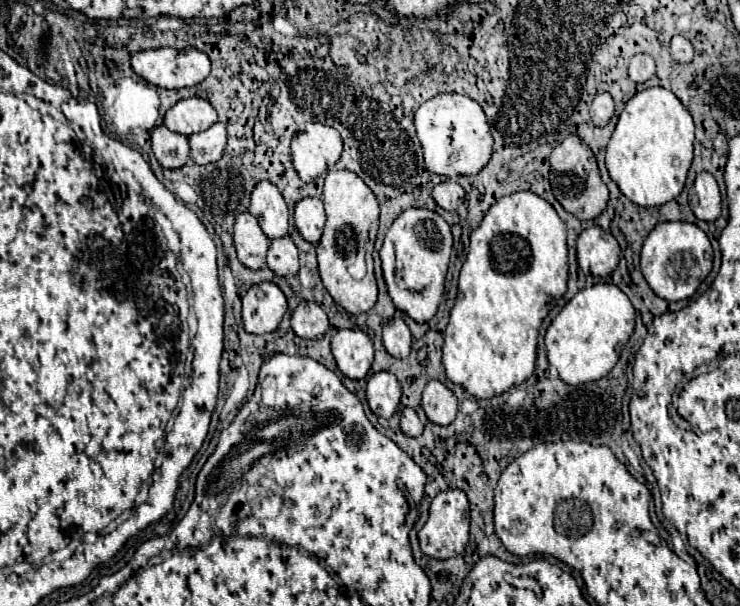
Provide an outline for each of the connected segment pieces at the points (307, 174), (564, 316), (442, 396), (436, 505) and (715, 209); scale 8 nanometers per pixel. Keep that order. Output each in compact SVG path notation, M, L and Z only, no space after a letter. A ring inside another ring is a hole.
M307 123L305 129L299 131L291 139L291 161L293 161L299 177L307 183L313 181L315 177L319 177L321 173L325 173L331 165L335 165L341 157L341 151L343 151L343 143L341 143L339 131L333 127L327 127L323 123Z
M597 283L583 287L567 305L553 317L547 333L545 347L547 359L557 369L559 379L567 385L581 385L603 379L619 361L619 343L633 335L635 309L627 295L611 285Z
M431 379L423 391L423 411L437 425L453 423L457 415L457 397L455 393L437 379Z
M447 489L437 493L429 509L429 519L425 527L419 531L421 551L435 559L449 559L453 555L459 555L465 549L467 539L469 539L469 499L465 491Z
M703 171L697 175L693 189L689 191L689 207L697 219L715 221L721 213L721 195L717 181L711 173Z

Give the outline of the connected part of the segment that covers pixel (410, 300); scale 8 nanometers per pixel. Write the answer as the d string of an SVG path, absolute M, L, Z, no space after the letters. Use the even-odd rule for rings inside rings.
M405 209L389 227L379 251L387 291L397 309L405 311L417 323L429 321L443 299L447 265L453 249L453 237L447 221L429 209Z

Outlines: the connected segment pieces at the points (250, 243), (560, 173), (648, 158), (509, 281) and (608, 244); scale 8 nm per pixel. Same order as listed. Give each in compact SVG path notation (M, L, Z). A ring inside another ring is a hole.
M249 211L237 215L233 241L237 247L237 257L243 265L247 265L249 269L259 269L265 265L269 239L263 233L257 217L253 217Z
M567 135L553 151L551 151L551 189L555 199L577 219L595 219L607 205L609 189L601 181L597 159L593 151L581 141L579 135Z
M647 87L635 93L625 103L625 109L619 115L617 127L611 135L611 141L607 143L607 155L605 155L607 171L629 201L641 207L665 205L667 201L675 199L685 185L687 171L693 159L693 139L695 139L693 119L685 109L685 105L675 97L675 93L665 87Z
M517 191L497 199L481 225L471 233L467 259L459 273L457 299L445 329L443 365L447 377L463 385L477 399L491 399L531 377L537 357L537 335L549 313L549 301L567 291L567 243L565 223L551 203L533 191Z
M597 225L581 231L577 239L577 263L583 273L609 275L619 265L619 253L617 239Z

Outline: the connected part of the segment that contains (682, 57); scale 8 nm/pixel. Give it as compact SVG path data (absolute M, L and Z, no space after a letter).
M673 35L673 39L671 39L671 55L679 63L689 63L689 61L693 61L693 45L685 37Z

